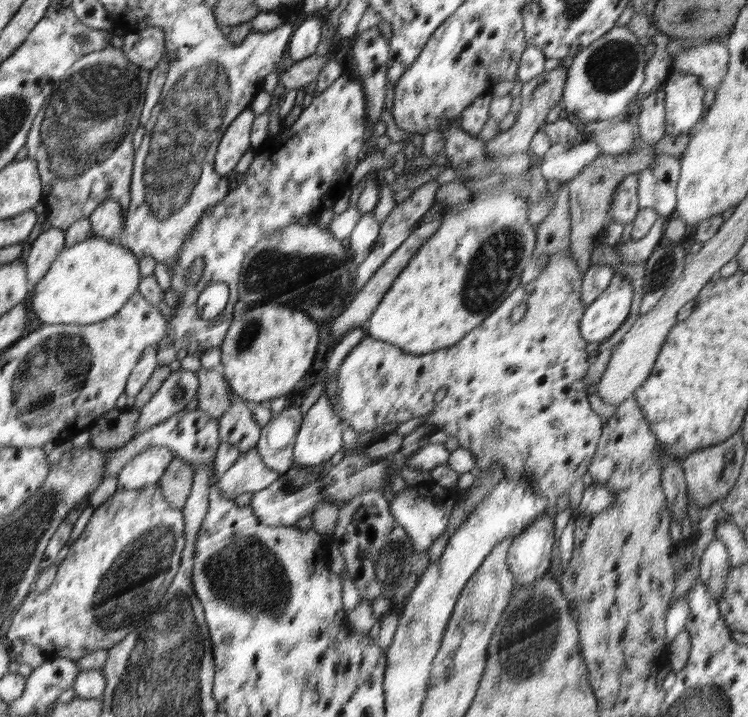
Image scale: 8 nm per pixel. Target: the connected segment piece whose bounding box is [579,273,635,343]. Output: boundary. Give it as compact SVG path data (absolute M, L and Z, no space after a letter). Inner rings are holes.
M614 273L606 290L590 303L580 319L580 334L587 342L604 342L628 318L635 295L630 279Z

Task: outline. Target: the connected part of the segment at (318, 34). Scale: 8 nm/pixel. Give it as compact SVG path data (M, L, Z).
M323 15L303 16L296 22L292 38L288 42L287 51L294 62L315 55L316 48L322 38Z

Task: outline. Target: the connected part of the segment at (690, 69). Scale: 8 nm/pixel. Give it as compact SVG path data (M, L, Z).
M719 40L676 52L671 58L670 70L700 76L707 89L716 89L726 74L729 58L726 43Z

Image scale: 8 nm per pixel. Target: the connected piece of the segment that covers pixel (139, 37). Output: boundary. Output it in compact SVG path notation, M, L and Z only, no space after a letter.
M148 27L127 33L122 52L130 62L151 71L166 53L165 32L160 27Z

